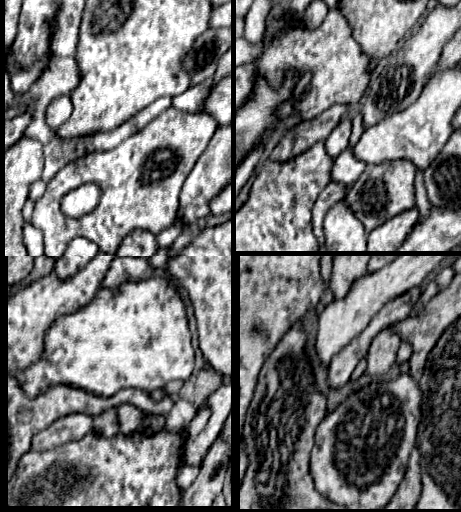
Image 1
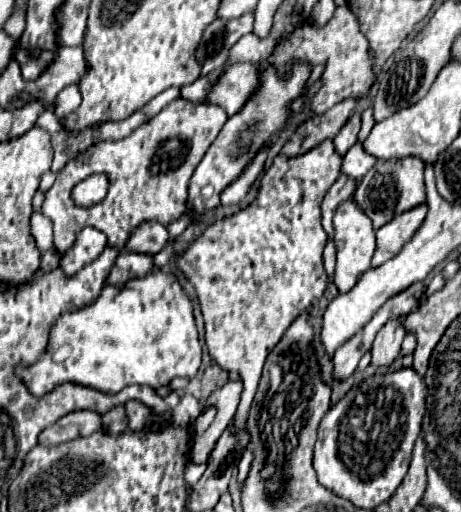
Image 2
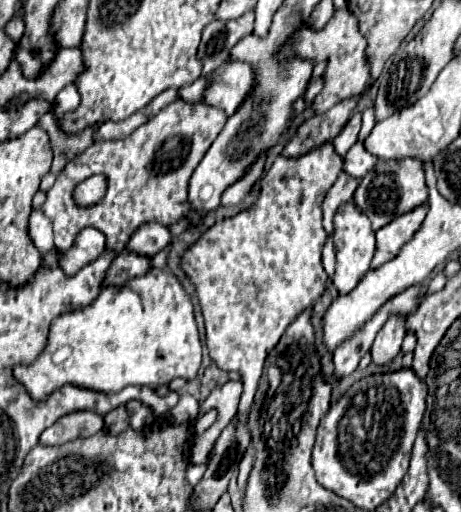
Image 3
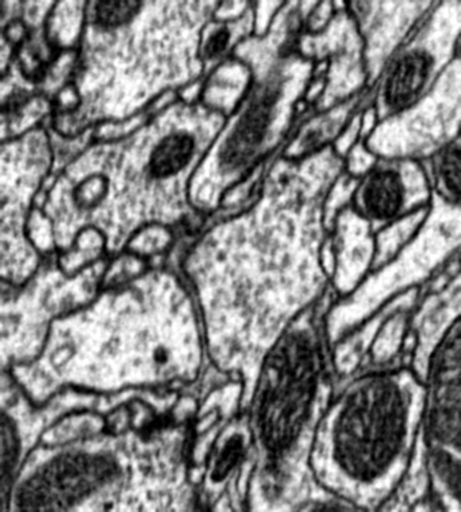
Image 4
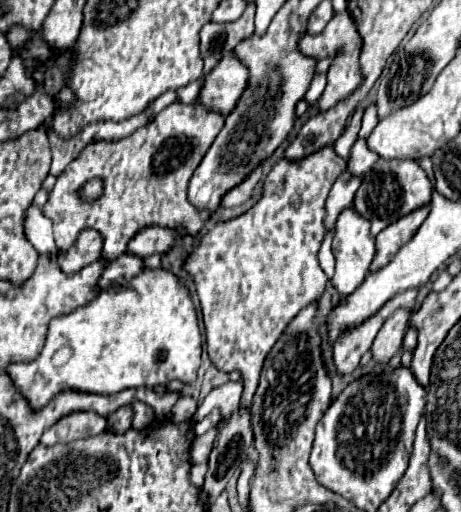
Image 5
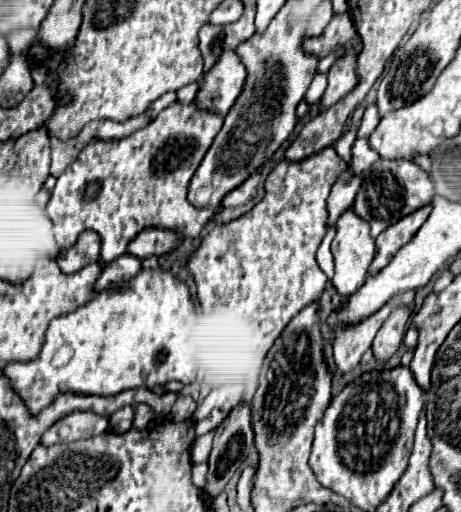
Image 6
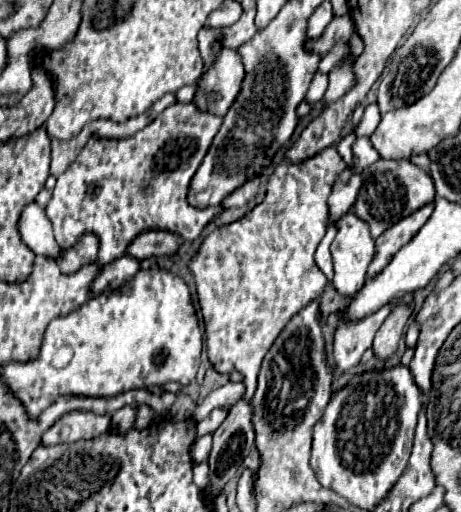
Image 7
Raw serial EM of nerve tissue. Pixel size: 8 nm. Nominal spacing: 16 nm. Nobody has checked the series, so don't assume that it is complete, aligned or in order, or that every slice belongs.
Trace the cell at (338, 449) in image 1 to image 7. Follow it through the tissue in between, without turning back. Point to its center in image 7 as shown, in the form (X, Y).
(362, 445)

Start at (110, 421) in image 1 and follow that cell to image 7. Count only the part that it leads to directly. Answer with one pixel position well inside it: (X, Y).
(124, 420)

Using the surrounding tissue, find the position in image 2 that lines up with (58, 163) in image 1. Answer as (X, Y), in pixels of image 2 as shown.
(68, 153)

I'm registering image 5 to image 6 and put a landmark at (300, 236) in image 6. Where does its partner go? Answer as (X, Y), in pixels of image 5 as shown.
(300, 236)

